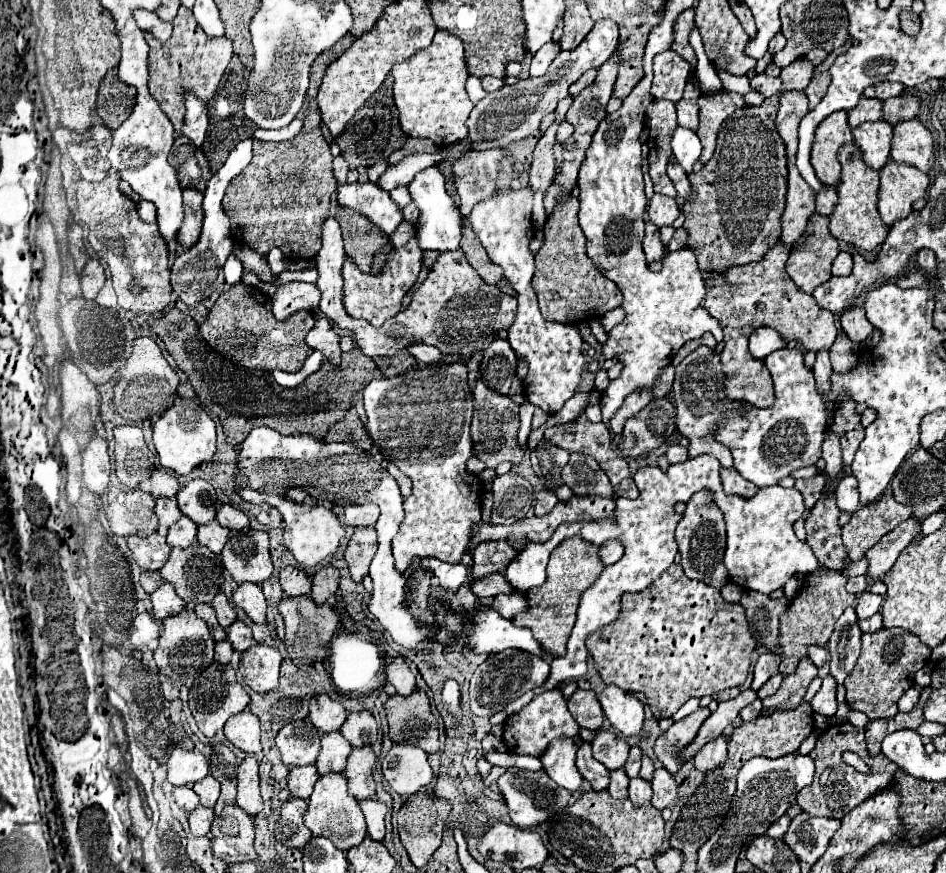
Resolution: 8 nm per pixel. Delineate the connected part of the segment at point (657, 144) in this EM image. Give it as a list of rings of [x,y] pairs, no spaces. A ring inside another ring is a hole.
[[[654,99],[646,109],[646,125],[650,129],[650,137],[646,143],[648,143],[648,163],[650,163],[654,193],[676,197],[678,193],[670,177],[666,175],[666,165],[672,159],[670,135],[678,127],[674,103],[664,99]]]

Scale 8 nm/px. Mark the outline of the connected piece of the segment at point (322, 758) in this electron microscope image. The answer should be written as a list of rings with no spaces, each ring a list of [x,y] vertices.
[[[332,731],[328,735],[322,735],[320,739],[322,749],[316,759],[316,769],[320,775],[326,775],[330,771],[342,773],[346,767],[348,753],[352,751],[352,745],[340,735],[340,731]]]

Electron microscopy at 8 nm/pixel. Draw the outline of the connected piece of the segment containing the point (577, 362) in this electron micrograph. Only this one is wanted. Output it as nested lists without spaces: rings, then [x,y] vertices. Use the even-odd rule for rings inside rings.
[[[500,265],[504,277],[516,291],[518,309],[512,327],[508,327],[508,341],[518,357],[528,361],[528,375],[524,377],[524,391],[532,397],[532,403],[546,413],[558,413],[562,405],[574,395],[580,383],[580,373],[584,371],[583,339],[576,326],[546,321],[538,309],[536,293],[530,285],[534,265]],[[544,355],[550,355],[550,365],[544,363]]]

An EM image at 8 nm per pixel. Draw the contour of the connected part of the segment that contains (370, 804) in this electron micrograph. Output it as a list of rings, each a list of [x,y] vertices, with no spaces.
[[[376,797],[374,799],[360,799],[360,809],[366,817],[366,827],[368,827],[368,835],[374,841],[384,841],[386,829],[384,829],[384,815],[386,815],[386,805],[380,803]]]

